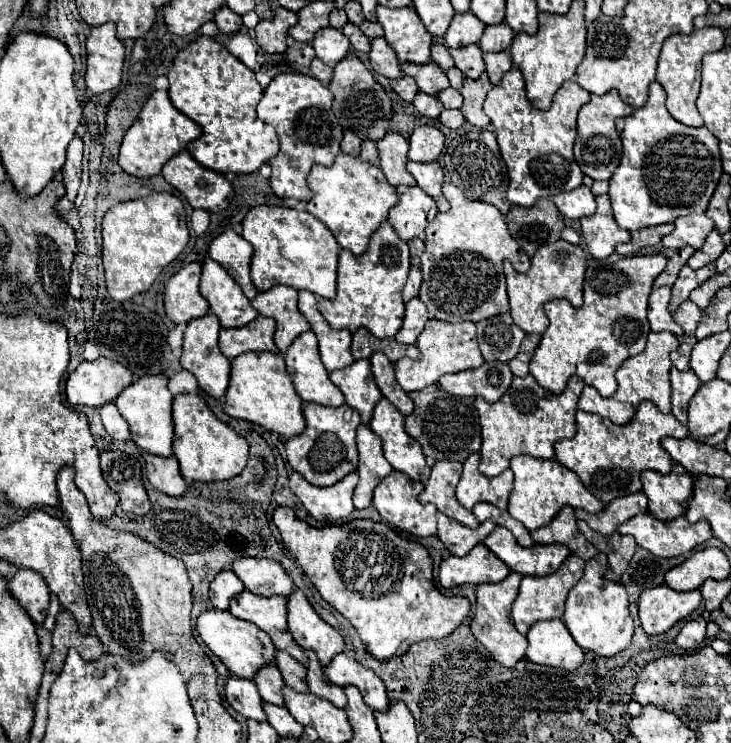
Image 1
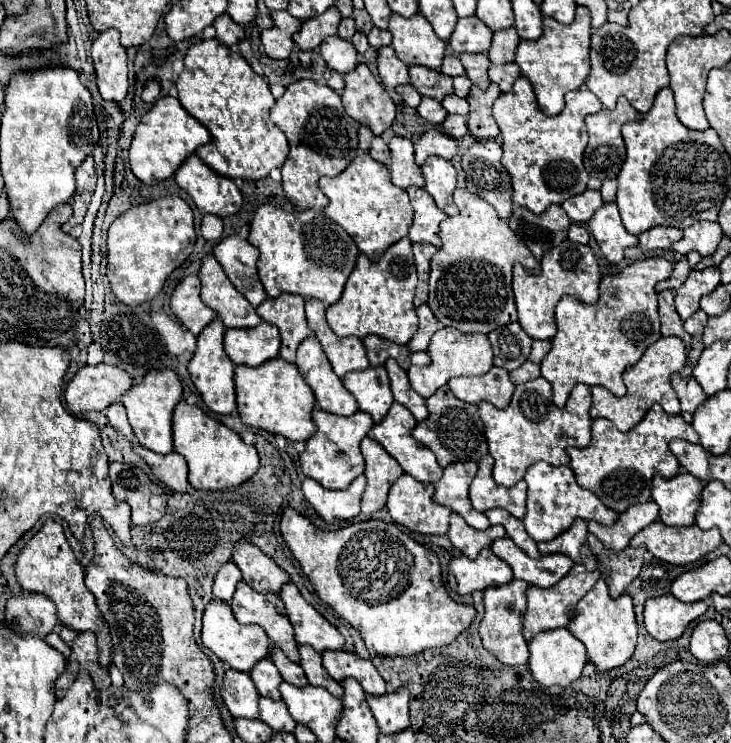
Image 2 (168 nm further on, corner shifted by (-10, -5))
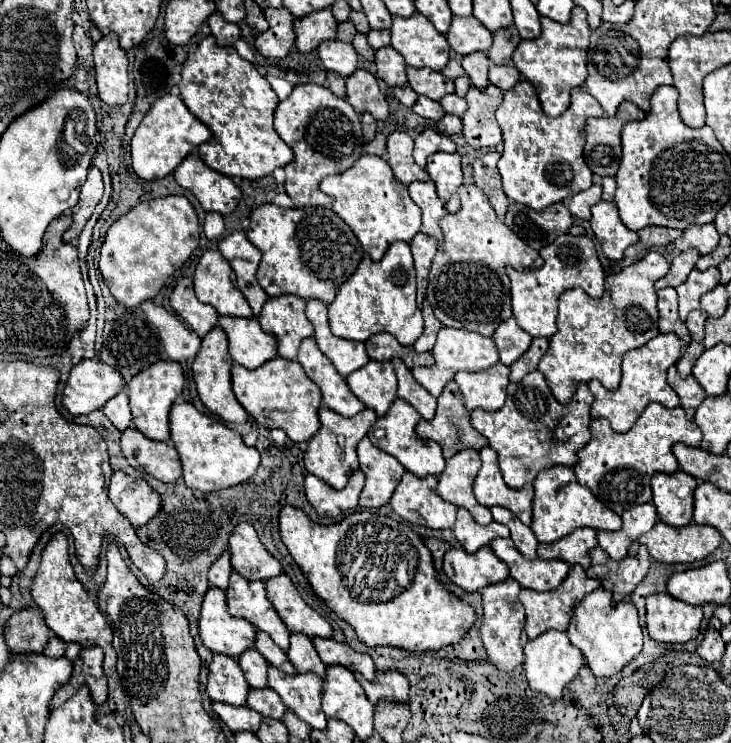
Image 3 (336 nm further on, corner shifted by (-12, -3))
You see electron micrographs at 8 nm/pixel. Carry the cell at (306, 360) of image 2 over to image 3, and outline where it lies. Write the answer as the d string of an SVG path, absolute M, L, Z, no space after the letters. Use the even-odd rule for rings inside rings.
M306 338L300 344L298 362L302 364L308 378L320 386L324 404L330 410L342 416L356 416L360 410L364 410L364 404L352 394L346 380L340 374L336 374L332 362L328 362L328 358L320 354L320 348L316 346L314 338Z

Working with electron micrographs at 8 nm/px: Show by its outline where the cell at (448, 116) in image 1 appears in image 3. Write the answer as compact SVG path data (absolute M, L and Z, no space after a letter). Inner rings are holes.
M446 114L438 124L436 124L438 132L440 134L446 134L446 136L452 136L452 134L458 134L462 132L462 120L454 114Z

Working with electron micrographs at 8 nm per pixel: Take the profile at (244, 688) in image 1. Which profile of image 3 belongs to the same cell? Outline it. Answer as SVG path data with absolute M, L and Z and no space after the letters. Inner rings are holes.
M214 654L208 666L208 682L206 692L216 702L228 702L232 706L244 706L244 698L248 696L248 682L236 662L236 658L226 654Z

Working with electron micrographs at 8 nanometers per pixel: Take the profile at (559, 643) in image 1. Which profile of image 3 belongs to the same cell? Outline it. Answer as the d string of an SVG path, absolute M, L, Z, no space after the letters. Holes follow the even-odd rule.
M544 632L534 640L528 640L524 646L524 674L528 678L528 684L532 690L546 694L548 698L560 698L562 690L566 684L570 684L576 676L578 670L584 666L584 656L580 654L580 650L576 650L576 646L572 646L568 642L566 632Z

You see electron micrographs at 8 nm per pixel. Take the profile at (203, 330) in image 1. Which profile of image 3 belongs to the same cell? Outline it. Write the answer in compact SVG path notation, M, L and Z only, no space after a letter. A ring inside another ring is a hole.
M216 326L214 330L210 330L204 338L202 338L202 348L194 358L192 364L192 372L194 372L194 380L196 380L196 388L198 388L198 396L202 400L202 404L216 416L220 416L226 422L246 422L250 416L248 412L240 406L240 402L236 400L234 392L232 392L231 383L232 358L228 351L228 340L226 334L220 326Z

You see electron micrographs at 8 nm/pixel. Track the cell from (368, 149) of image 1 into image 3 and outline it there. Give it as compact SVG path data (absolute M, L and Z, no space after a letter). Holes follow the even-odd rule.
M376 132L374 140L370 140L370 142L366 142L366 144L364 144L364 150L366 150L368 154L382 156L382 154L386 152L386 136L384 136L382 132Z

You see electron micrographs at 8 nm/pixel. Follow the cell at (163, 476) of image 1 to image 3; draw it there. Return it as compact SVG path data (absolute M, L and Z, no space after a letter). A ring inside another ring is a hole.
M128 426L122 432L120 448L132 468L162 482L180 480L180 458L172 444L150 440L136 426Z

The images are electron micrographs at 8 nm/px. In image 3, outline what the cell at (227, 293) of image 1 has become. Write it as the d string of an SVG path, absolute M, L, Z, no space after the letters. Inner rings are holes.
M208 250L194 272L196 298L218 310L220 316L242 316L250 318L250 306L236 286L236 278L228 260L216 252Z

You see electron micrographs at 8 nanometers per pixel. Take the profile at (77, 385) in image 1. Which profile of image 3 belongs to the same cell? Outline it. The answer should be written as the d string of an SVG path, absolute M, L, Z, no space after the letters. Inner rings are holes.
M80 360L68 376L62 406L72 414L90 414L122 390L120 372L100 360Z

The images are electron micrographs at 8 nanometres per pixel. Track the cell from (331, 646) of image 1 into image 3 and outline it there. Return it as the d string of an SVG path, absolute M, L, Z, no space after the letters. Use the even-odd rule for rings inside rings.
M286 574L268 578L266 596L292 634L304 632L308 638L332 636L332 626L300 598L298 590Z

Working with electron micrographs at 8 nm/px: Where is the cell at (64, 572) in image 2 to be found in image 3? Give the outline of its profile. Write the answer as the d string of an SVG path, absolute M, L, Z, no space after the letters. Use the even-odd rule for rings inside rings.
M56 534L44 548L40 570L32 584L32 598L44 612L44 620L46 620L48 628L54 630L54 634L62 642L76 642L82 648L100 646L104 650L104 674L108 678L108 694L114 702L114 710L124 714L128 700L126 700L126 692L120 684L120 676L116 672L116 652L112 648L112 630L110 630L104 614L100 614L94 600L88 596L88 592L82 588L82 584L74 576L74 570L68 560L68 540L64 534Z

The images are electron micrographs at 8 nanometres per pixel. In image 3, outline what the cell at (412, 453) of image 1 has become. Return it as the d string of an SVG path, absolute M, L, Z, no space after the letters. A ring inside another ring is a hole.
M396 398L394 404L390 406L388 414L382 416L382 418L378 418L378 420L370 426L368 438L370 438L370 442L372 442L374 446L378 446L380 450L392 454L396 460L400 460L400 464L402 464L408 472L412 472L412 474L416 474L416 476L420 476L420 478L422 478L422 476L430 476L430 474L438 476L438 474L444 470L444 466L446 466L444 456L442 456L442 450L440 450L440 446L438 446L436 442L432 442L432 440L422 440L422 438L414 432L414 428L416 428L418 422L420 422L420 414L418 414L406 400Z

